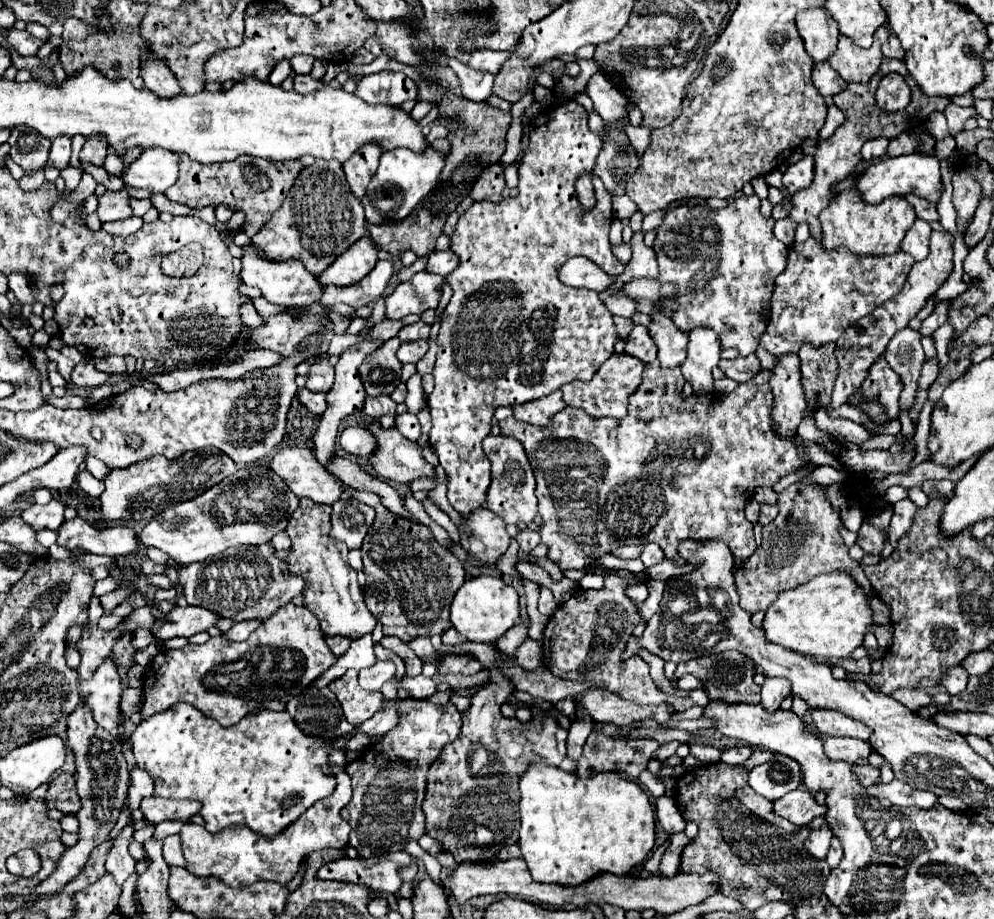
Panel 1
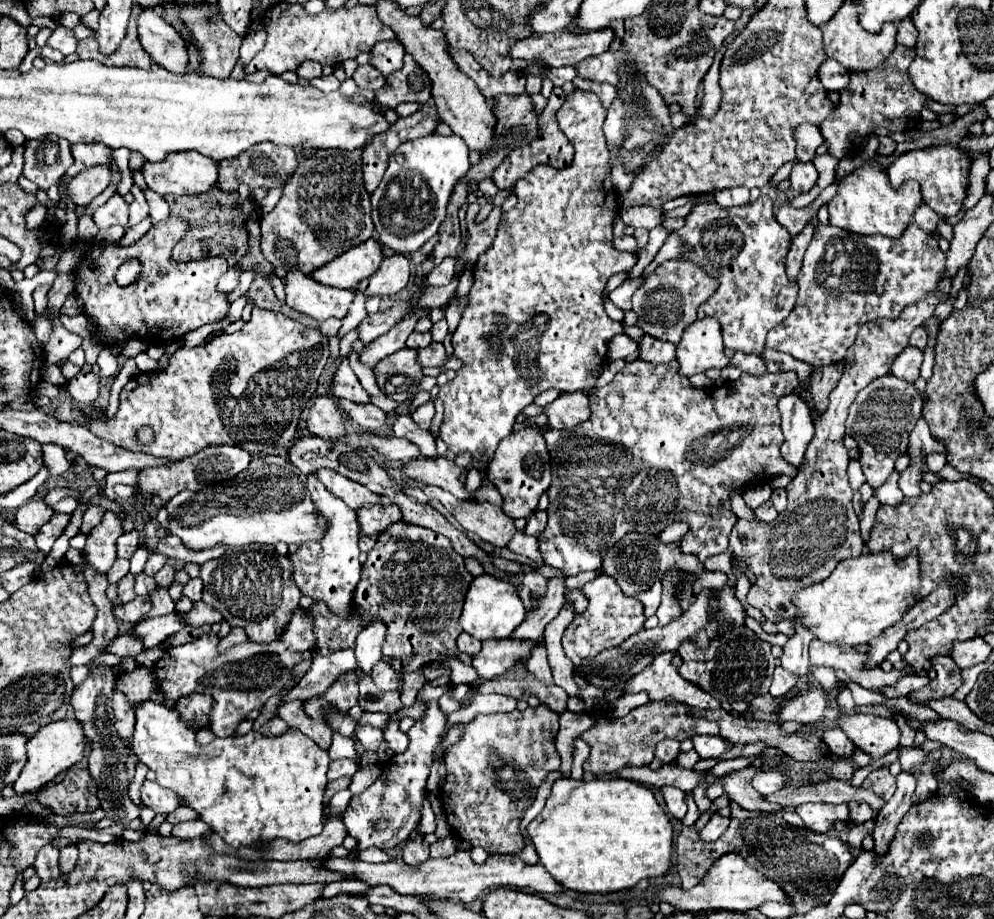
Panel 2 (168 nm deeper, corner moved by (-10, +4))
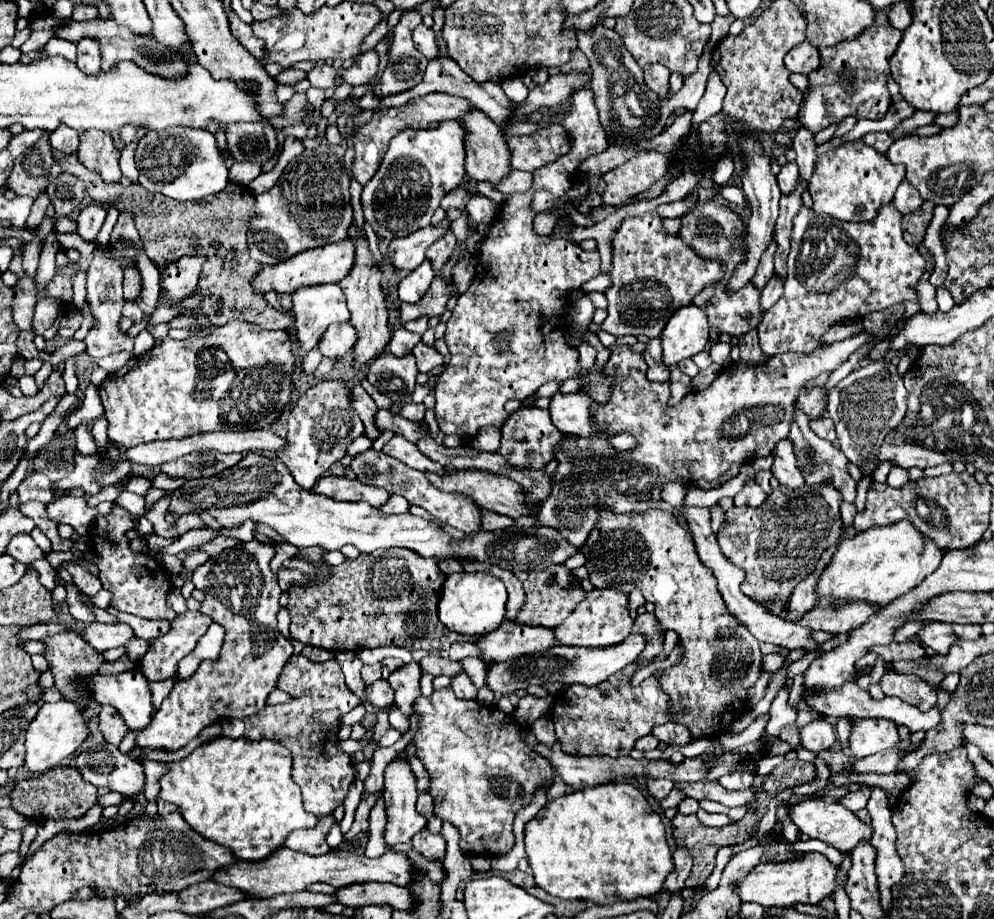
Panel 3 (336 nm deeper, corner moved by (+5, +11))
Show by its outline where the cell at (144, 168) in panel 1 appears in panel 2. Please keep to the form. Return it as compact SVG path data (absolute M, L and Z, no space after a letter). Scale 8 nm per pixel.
M194 151L172 153L160 163L146 161L142 175L158 195L204 193L216 183L216 161Z

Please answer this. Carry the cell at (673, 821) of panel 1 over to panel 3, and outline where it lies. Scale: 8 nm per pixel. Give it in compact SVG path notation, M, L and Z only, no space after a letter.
M649 778L647 780L647 790L655 800L663 800L673 790L673 782L663 780L663 778Z

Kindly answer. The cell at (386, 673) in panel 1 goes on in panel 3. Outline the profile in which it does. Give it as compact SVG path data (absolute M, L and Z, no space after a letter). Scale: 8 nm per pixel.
M371 664L371 666L363 666L361 676L365 680L365 684L373 684L381 678L381 664Z

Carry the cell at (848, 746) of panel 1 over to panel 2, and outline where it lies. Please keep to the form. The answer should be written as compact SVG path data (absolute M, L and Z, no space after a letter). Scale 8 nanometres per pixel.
M840 727L826 729L824 731L824 743L832 751L832 755L838 757L838 759L850 759L854 755L854 751L856 751L856 745L842 733Z

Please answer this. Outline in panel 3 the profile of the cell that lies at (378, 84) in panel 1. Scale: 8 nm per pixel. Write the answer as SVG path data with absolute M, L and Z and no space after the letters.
M407 10L407 12L403 12L399 24L393 28L389 64L387 64L379 84L373 88L373 92L379 98L399 94L421 82L427 60L425 60L425 56L421 56L421 52L415 48L415 44L411 40L411 32L419 24L421 24L421 14Z

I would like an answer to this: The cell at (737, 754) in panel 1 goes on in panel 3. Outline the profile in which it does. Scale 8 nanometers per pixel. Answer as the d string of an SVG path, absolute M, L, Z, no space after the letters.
M667 722L661 726L655 726L653 736L657 736L657 740L665 742L665 744L675 744L675 746L685 746L691 742L691 734L687 730L687 726L677 724L677 722Z

